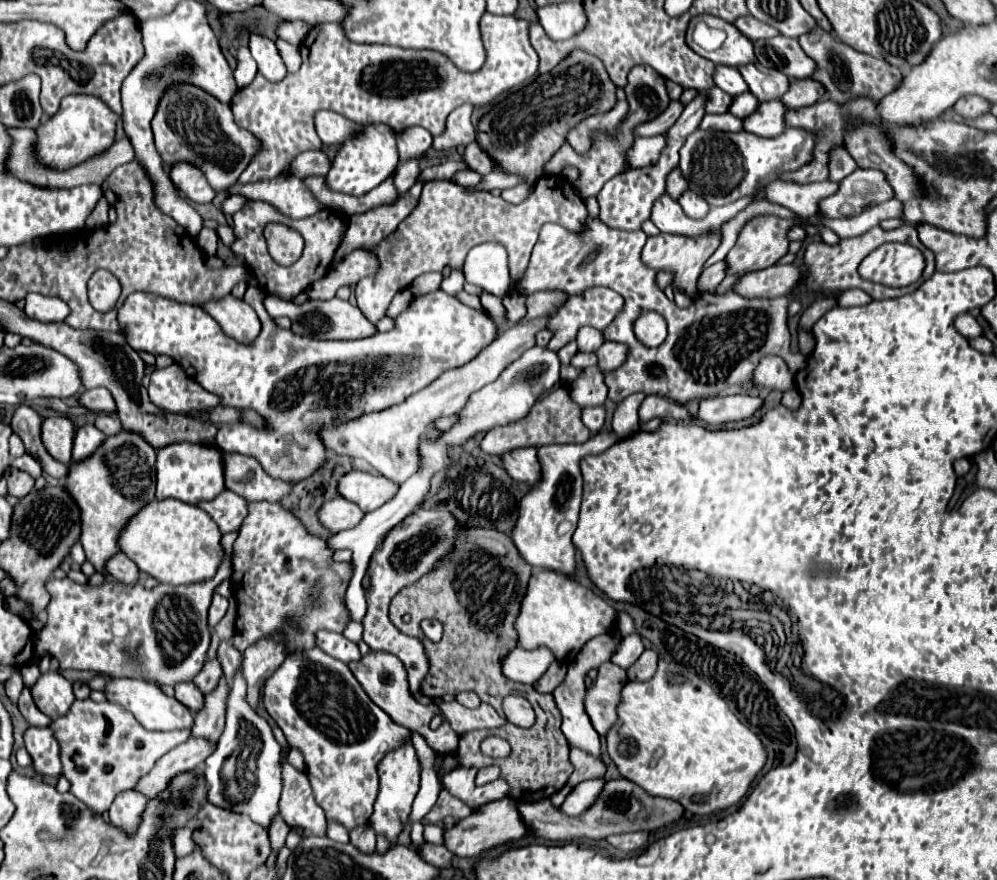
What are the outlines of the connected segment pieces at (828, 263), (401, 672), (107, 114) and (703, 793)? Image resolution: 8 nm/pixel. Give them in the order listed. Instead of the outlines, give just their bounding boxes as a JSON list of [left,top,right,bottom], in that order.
[[799,225,935,299],[349,651,457,753],[37,95,119,169],[607,661,767,815]]

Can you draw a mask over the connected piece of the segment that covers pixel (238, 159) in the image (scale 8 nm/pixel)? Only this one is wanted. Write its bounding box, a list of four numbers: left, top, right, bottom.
[151,85,259,207]

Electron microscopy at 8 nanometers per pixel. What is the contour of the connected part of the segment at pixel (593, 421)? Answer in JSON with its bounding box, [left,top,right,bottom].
[581,407,605,435]

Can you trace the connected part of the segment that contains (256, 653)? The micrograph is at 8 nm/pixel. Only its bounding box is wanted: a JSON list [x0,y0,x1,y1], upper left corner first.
[241,635,287,709]

